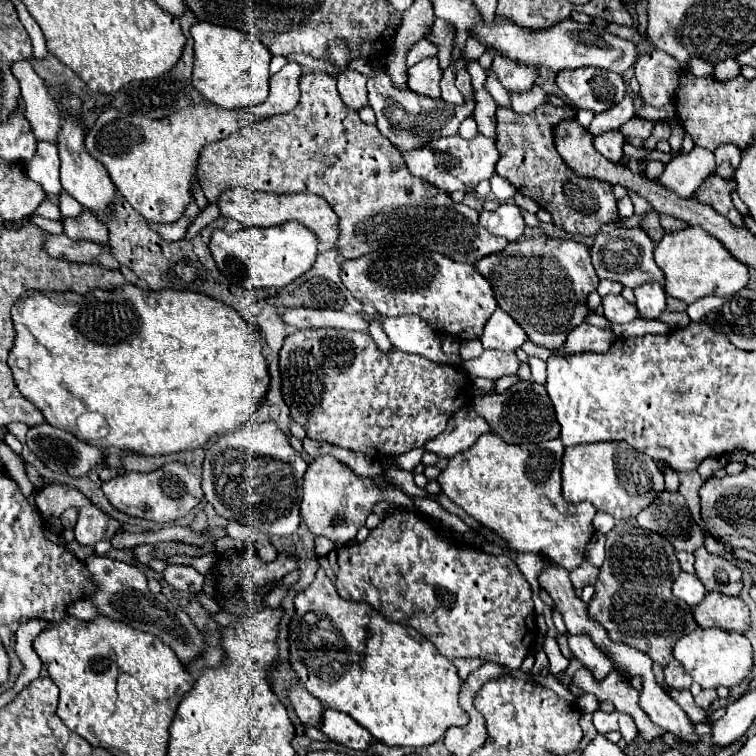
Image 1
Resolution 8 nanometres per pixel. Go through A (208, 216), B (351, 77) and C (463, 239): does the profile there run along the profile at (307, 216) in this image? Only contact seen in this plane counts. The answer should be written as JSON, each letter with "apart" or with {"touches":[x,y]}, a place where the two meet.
{"A":{"touches":[218,208]},"B":"apart","C":{"touches":[291,193]}}

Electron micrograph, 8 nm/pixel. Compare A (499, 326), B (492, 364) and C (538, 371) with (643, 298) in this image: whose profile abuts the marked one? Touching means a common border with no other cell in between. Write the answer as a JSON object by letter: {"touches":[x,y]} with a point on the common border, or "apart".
{"A":"apart","B":"apart","C":"apart"}

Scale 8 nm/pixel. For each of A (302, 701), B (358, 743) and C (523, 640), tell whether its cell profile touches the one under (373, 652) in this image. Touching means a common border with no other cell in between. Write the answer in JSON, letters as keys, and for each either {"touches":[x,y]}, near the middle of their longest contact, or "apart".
{"A":{"touches":[311,694]},"B":{"touches":[352,719]},"C":{"touches":[392,621]}}

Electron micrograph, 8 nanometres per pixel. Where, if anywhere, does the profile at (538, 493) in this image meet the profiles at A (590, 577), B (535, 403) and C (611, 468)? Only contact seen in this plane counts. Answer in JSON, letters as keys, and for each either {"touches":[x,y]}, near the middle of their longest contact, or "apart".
{"A":{"touches":[577,565]},"B":{"touches":[520,442]},"C":{"touches":[561,487]}}

